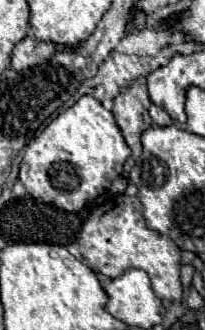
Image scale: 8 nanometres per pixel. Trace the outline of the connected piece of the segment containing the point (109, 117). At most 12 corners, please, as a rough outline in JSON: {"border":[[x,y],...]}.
{"border":[[93,95],[25,149],[19,179],[73,213],[109,191],[131,149]]}

